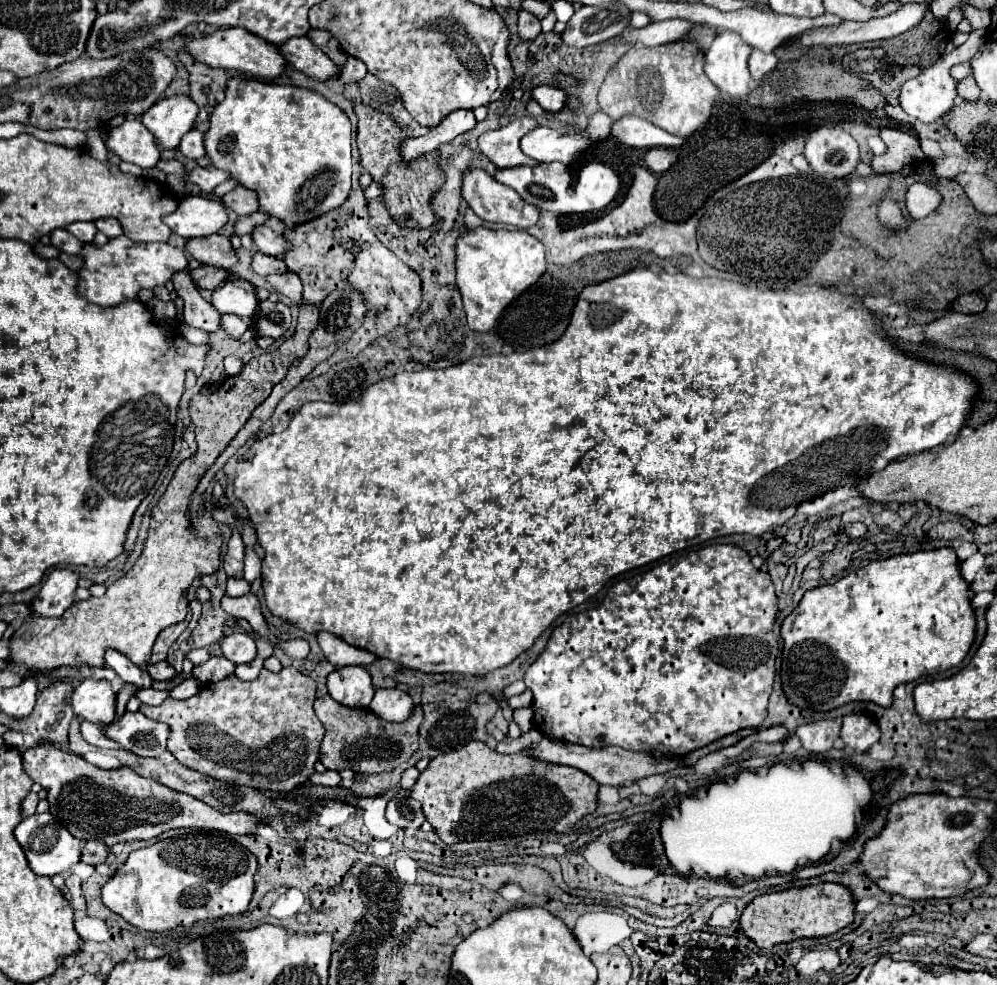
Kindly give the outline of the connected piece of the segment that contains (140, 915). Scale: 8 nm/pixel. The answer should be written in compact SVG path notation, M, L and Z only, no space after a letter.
M195 830L131 852L127 862L101 888L101 900L131 926L147 932L165 932L197 920L245 912L253 896L255 872L255 856L239 842L223 834Z

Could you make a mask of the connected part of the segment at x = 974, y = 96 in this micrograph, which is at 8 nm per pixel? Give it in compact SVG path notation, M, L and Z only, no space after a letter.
M967 76L965 80L959 82L959 96L967 102L975 102L979 100L981 90L977 90L977 82L973 82L973 76Z

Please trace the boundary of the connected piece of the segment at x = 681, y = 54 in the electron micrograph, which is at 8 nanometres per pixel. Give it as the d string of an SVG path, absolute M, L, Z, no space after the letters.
M677 40L673 44L669 42L669 44L657 46L657 48L633 46L607 72L607 76L601 84L601 90L599 90L599 106L605 114L611 116L611 120L621 118L623 114L637 114L675 136L687 138L709 120L715 98L719 96L717 86L713 86L713 82L709 82L709 78L705 76L703 64L705 64L705 54L693 40Z

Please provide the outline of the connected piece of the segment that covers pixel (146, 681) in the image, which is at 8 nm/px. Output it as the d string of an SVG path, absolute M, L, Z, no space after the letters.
M107 650L105 660L107 660L107 666L113 668L123 678L123 682L135 684L137 688L151 688L153 686L153 678L149 678L149 672L141 666L135 666L129 658L119 654L117 650Z

